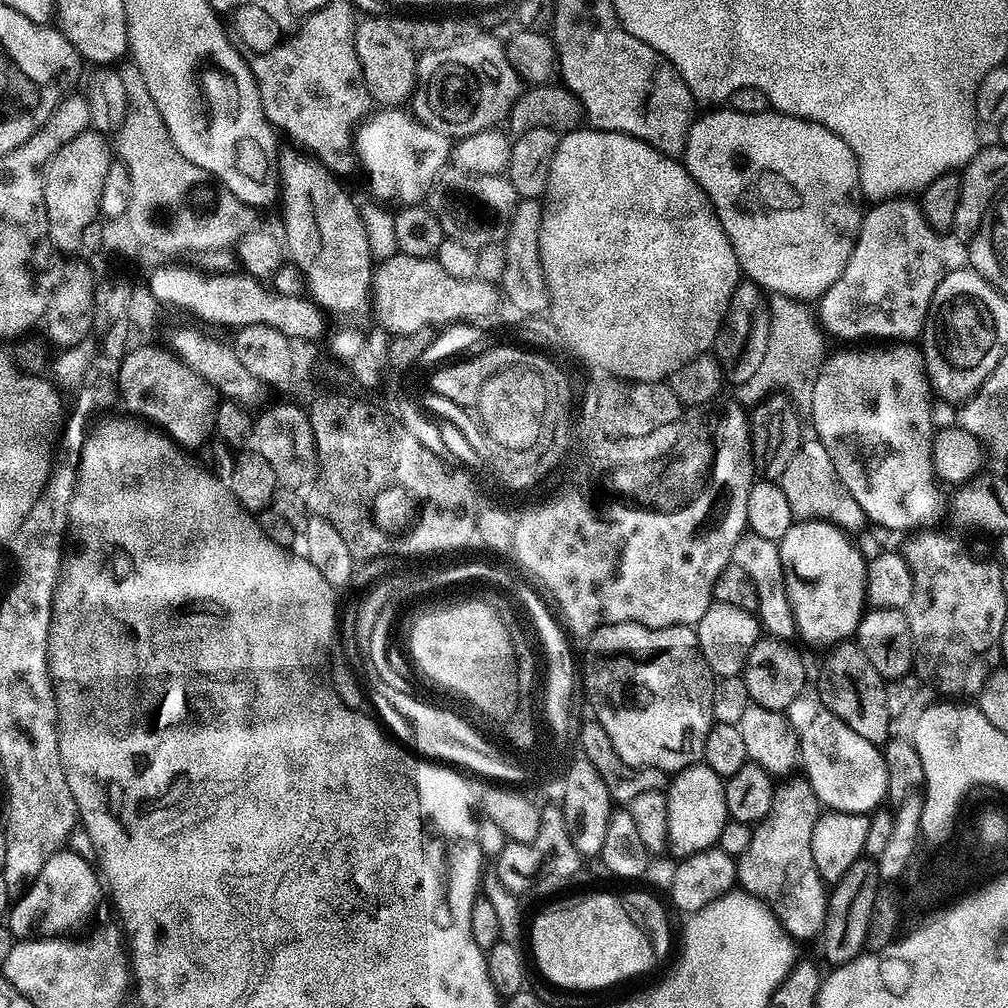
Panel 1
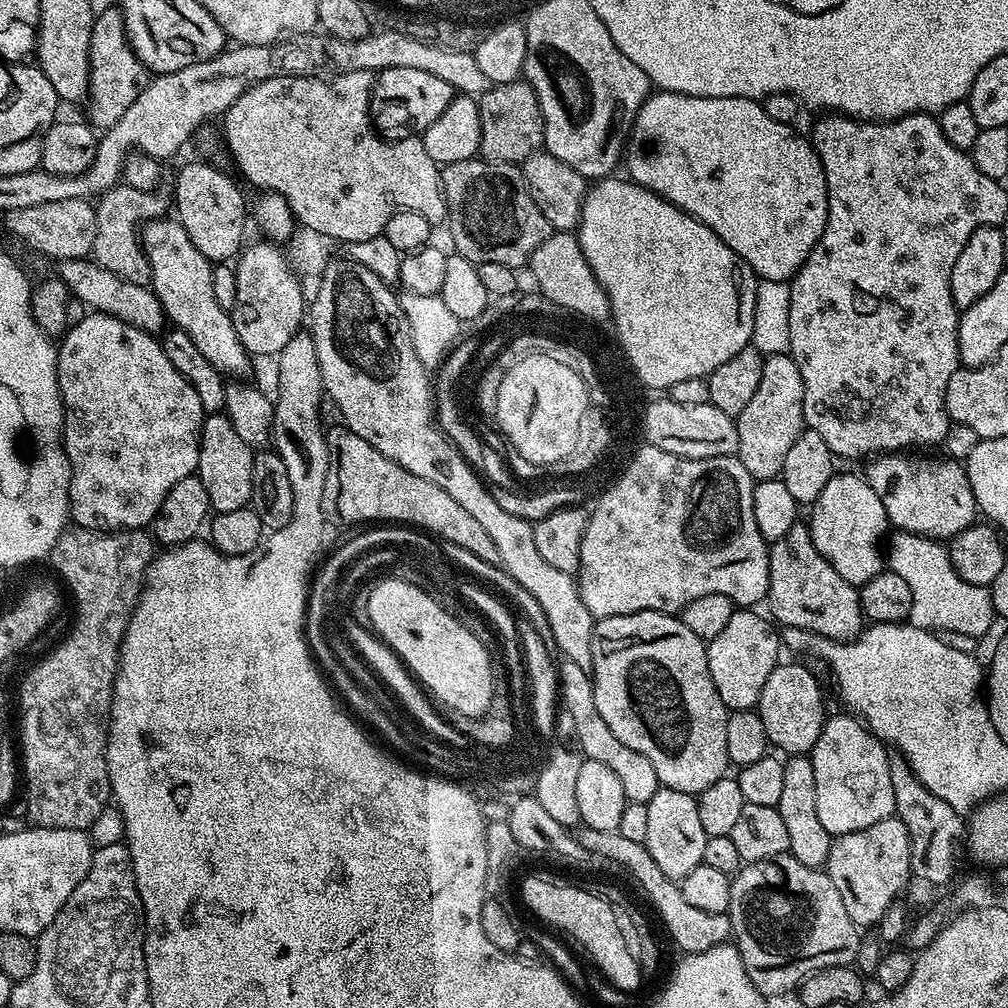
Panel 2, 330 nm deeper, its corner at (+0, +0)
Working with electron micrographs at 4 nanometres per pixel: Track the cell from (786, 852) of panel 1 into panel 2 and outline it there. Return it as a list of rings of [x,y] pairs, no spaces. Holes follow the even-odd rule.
[[[787,851],[777,856],[771,856],[770,858],[747,861],[747,863],[741,867],[740,871],[731,877],[731,881],[730,906],[726,913],[730,926],[732,927],[731,939],[740,952],[740,957],[746,966],[746,974],[750,978],[750,982],[754,982],[756,989],[759,990],[765,998],[791,993],[793,989],[799,985],[800,981],[806,979],[814,970],[822,970],[826,966],[855,965],[862,932],[858,925],[850,918],[850,914],[846,914],[846,906],[842,906],[842,898],[838,895],[838,890],[834,887],[834,882],[830,882],[827,871],[811,868],[810,866],[802,866],[802,862],[798,862],[798,858],[794,858],[792,853]]]

